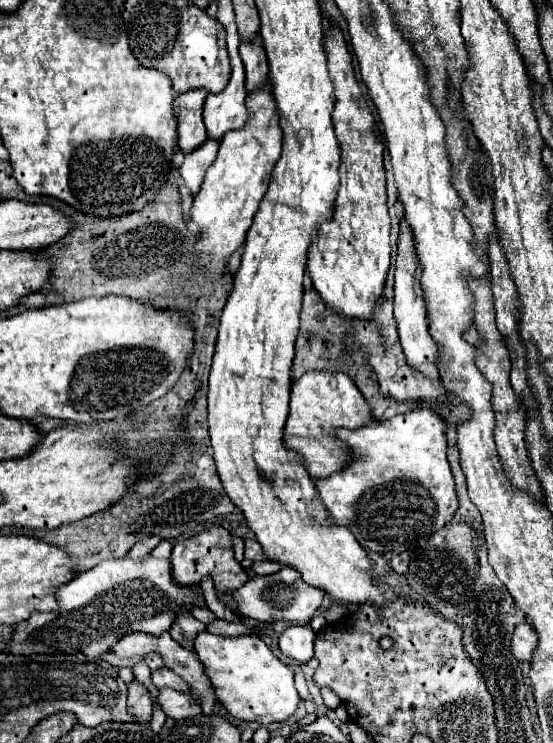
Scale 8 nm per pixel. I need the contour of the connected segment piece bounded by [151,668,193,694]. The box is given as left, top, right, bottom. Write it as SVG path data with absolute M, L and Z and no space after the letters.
M161 668L161 670L153 672L151 678L153 678L153 684L155 684L157 688L169 686L169 688L179 690L179 692L185 692L185 694L191 694L191 692L193 692L191 686L189 686L183 678L179 678L175 672L171 672L171 670L167 670L167 668Z

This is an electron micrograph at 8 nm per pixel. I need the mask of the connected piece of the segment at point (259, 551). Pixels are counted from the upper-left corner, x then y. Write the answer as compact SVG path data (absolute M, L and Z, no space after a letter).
M245 540L245 558L249 558L249 560L265 560L267 556L263 554L263 548L259 546L257 540Z

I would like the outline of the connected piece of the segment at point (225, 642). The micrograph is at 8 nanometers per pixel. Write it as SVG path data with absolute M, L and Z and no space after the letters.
M199 632L193 642L193 652L211 680L217 700L233 718L265 726L271 722L283 722L295 714L299 706L299 694L293 686L293 672L269 650L259 636L249 634L225 638L211 632Z

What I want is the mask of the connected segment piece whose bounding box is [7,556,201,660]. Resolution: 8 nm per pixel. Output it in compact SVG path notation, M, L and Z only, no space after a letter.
M155 556L131 560L131 558L111 558L107 562L101 562L99 566L81 572L75 580L55 590L55 596L59 600L59 610L55 612L35 612L29 620L17 624L17 632L13 634L7 650L11 654L77 654L83 652L89 660L99 658L101 654L109 652L109 646L113 646L123 634L129 632L147 632L153 636L159 636L161 632L169 630L175 612L179 606L191 608L193 602L199 598L199 588L183 588L177 586L171 578L171 562L161 560Z

